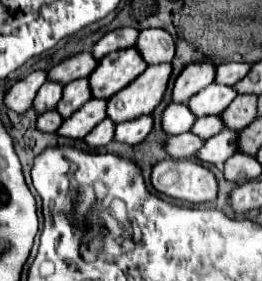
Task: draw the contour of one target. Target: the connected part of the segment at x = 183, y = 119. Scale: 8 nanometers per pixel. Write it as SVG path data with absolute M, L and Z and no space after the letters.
M171 103L163 113L163 129L167 135L179 135L191 131L197 117L183 103Z

